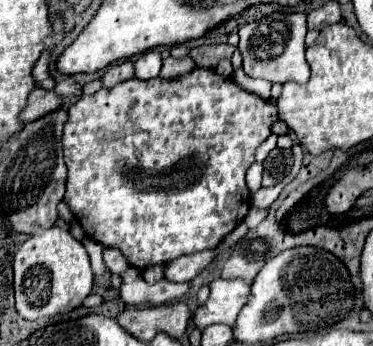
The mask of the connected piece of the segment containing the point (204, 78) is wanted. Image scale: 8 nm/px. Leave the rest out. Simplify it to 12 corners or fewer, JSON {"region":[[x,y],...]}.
{"region":[[201,67],[83,95],[63,201],[137,269],[251,207],[275,105]]}

